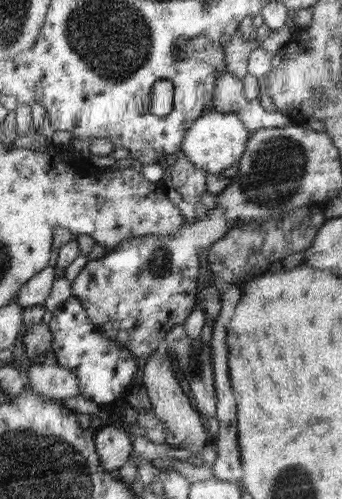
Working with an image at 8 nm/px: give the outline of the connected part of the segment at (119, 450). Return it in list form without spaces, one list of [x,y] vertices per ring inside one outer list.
[[[115,424],[96,426],[97,450],[101,455],[102,467],[112,471],[120,468],[131,456],[133,441],[130,435]]]

